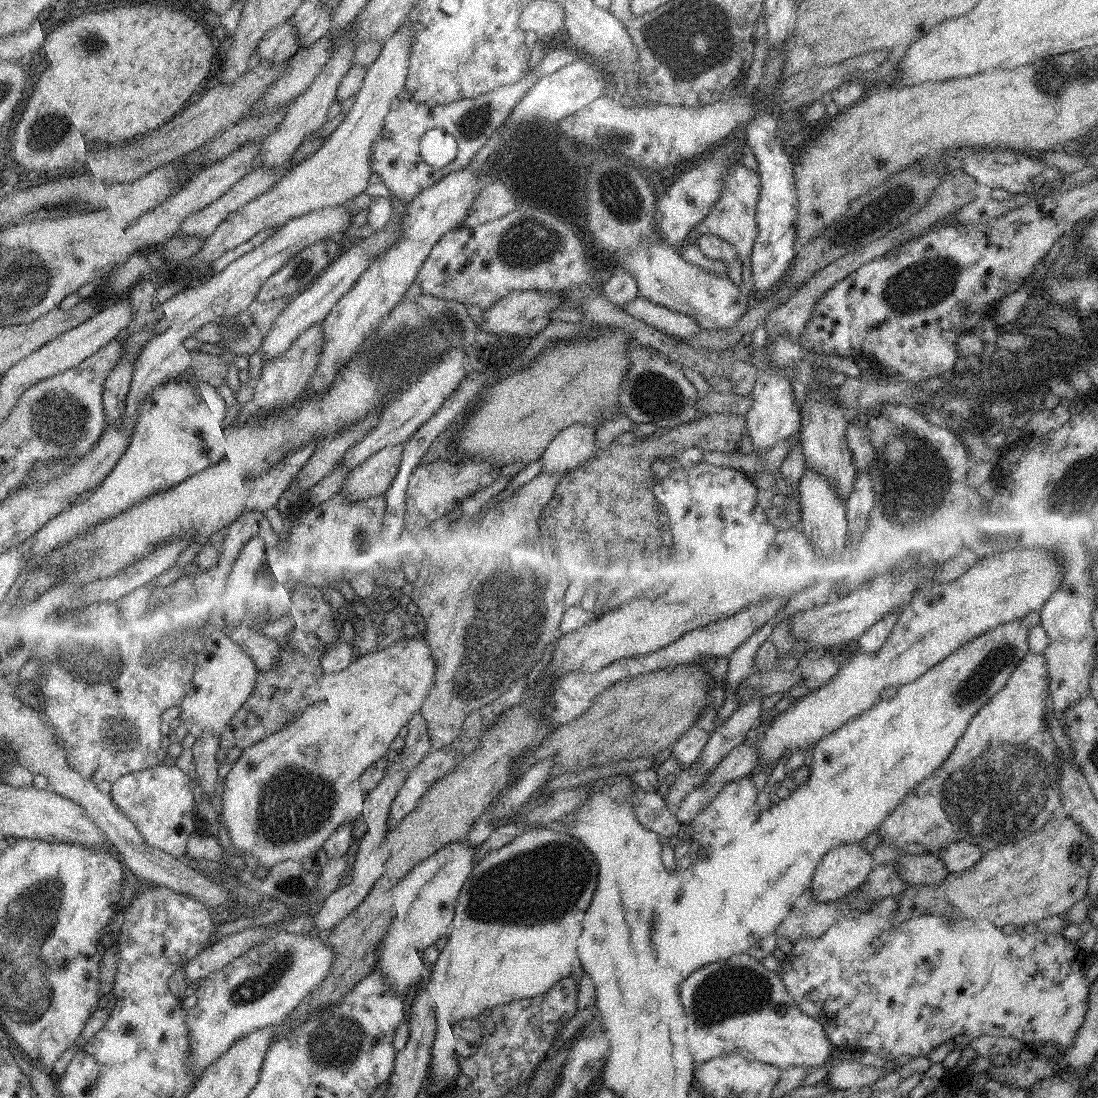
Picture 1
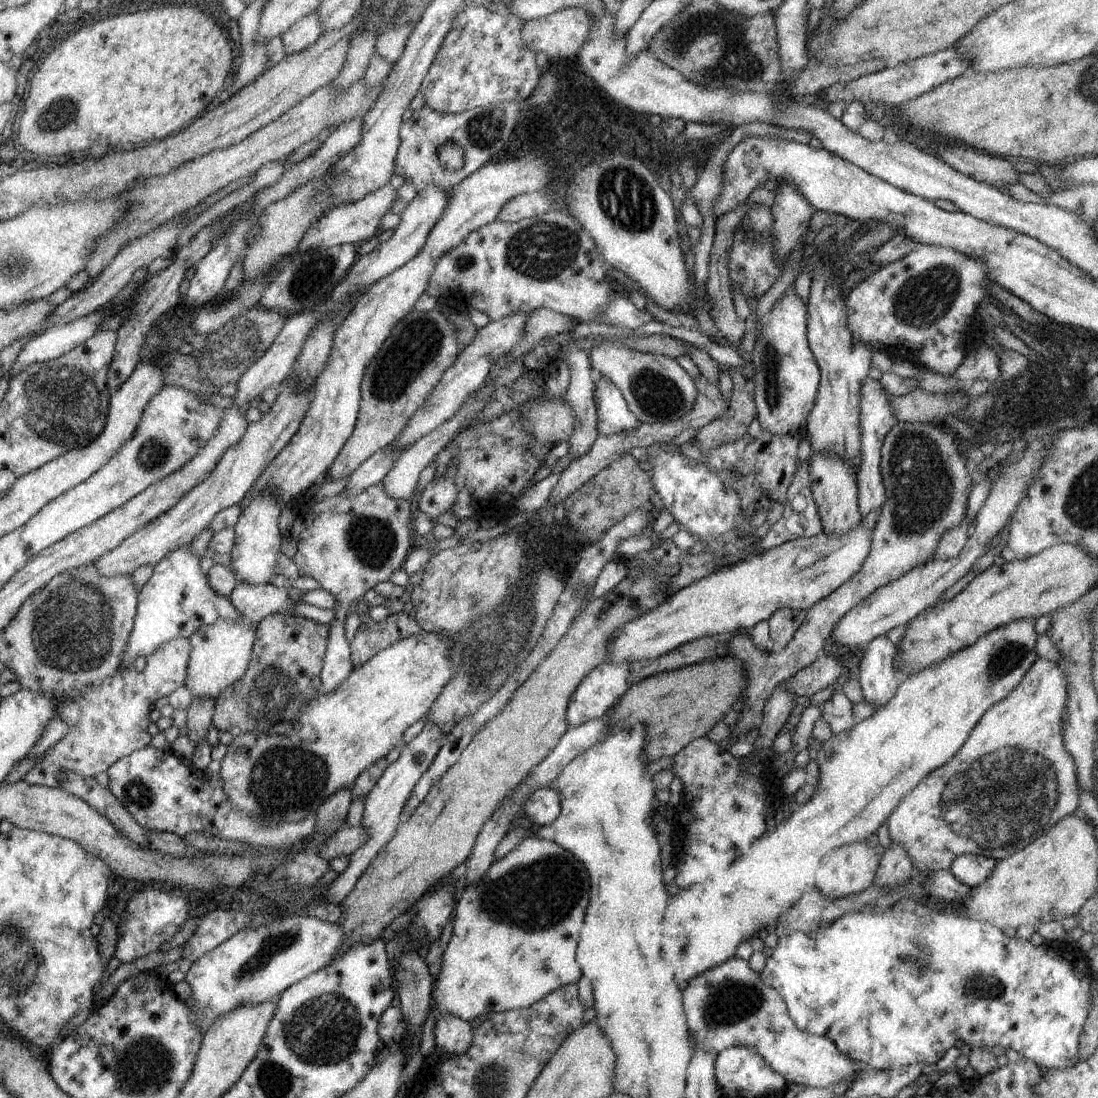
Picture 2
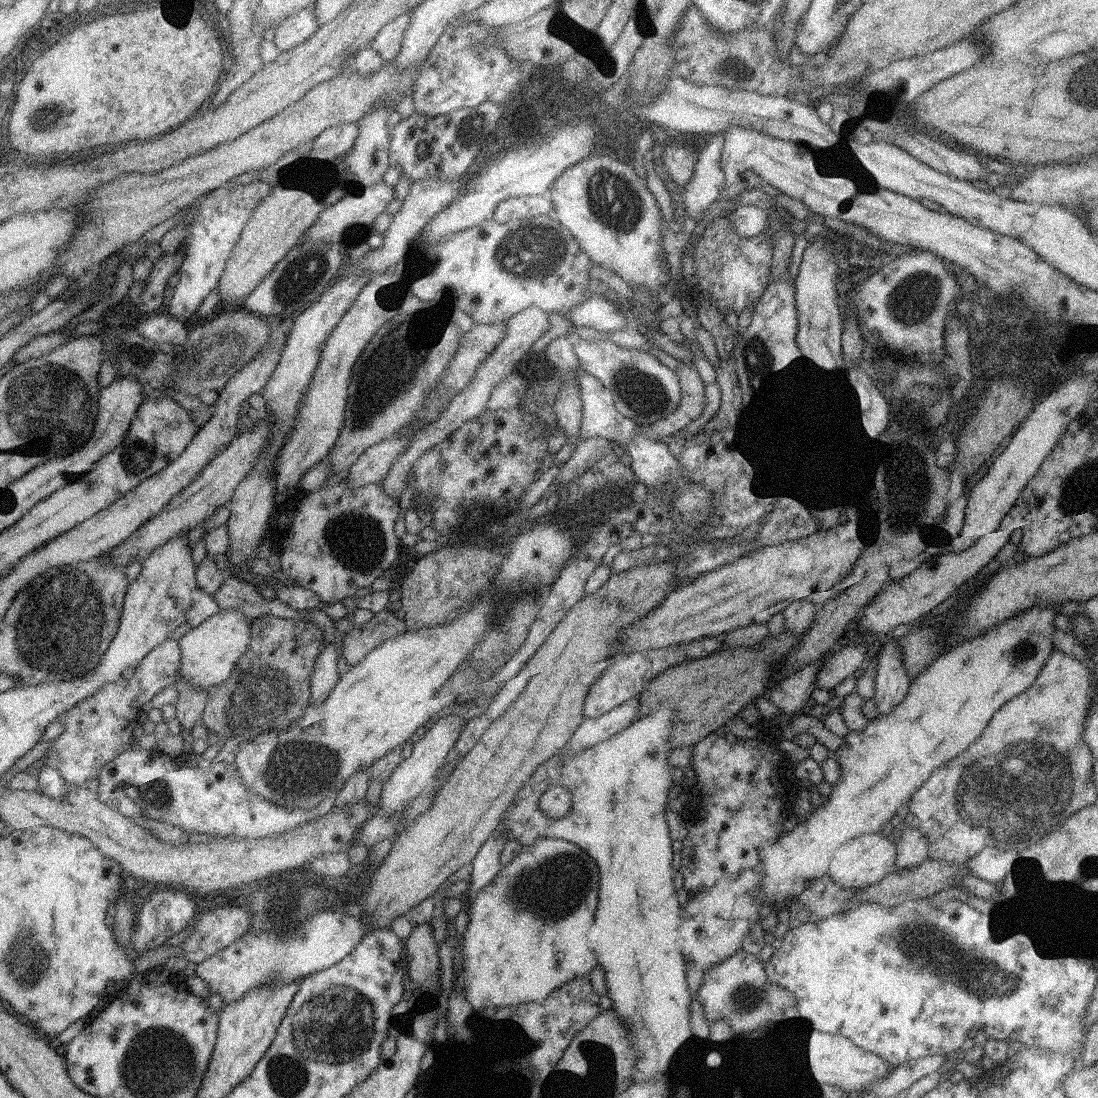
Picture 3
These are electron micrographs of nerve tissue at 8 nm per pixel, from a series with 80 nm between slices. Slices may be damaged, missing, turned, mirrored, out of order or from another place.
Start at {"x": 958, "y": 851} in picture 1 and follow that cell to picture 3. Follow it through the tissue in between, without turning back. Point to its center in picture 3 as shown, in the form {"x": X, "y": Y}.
{"x": 993, "y": 865}

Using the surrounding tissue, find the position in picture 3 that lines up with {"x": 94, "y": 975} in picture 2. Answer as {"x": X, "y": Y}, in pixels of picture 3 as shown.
{"x": 106, "y": 972}

